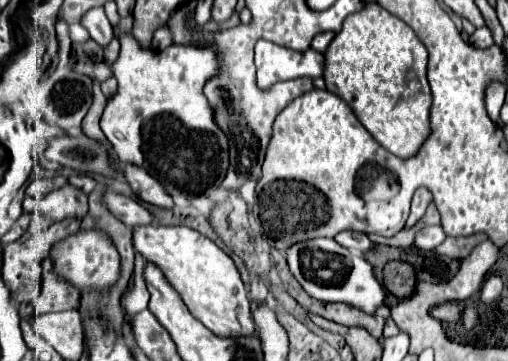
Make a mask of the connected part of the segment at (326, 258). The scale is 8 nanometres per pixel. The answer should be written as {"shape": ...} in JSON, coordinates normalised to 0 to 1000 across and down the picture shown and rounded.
{"shape":[[[618,659],[618,665],[575,676],[563,693],[563,720],[567,720],[571,753],[579,759],[579,770],[622,831],[697,842],[701,853],[724,870],[732,870],[744,848],[756,842],[760,809],[752,787],[736,770],[732,737],[717,720],[709,698],[673,687],[654,659]]]}

